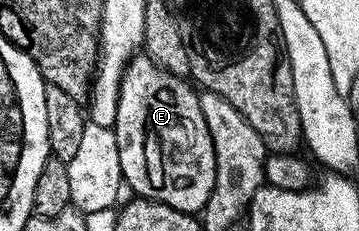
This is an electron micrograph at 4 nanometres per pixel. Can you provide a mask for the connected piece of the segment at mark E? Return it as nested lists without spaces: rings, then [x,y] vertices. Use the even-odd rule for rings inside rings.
[[[138,53],[129,60],[128,66],[125,67],[124,76],[120,83],[119,106],[116,109],[116,121],[113,126],[116,135],[120,169],[122,180],[127,187],[131,187],[133,193],[138,198],[159,200],[163,205],[171,205],[180,211],[190,213],[201,213],[205,210],[205,203],[211,197],[211,189],[215,185],[215,173],[217,172],[217,162],[215,161],[215,145],[211,141],[211,133],[207,129],[207,121],[203,117],[201,108],[201,96],[198,88],[194,86],[188,78],[180,75],[172,75],[170,71],[161,69],[152,58],[145,53]]]

